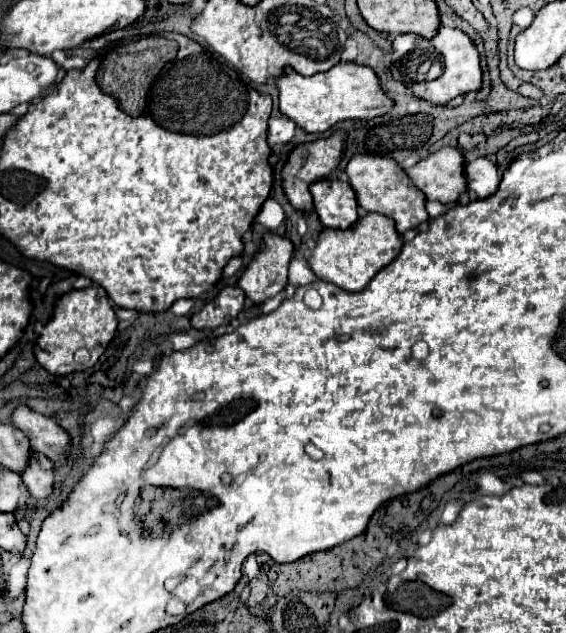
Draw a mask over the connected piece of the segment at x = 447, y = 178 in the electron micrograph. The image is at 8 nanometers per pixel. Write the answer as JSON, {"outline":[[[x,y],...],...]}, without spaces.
{"outline":[[[443,147],[407,171],[409,179],[427,199],[437,199],[443,205],[455,203],[467,191],[465,157],[457,147]]]}

